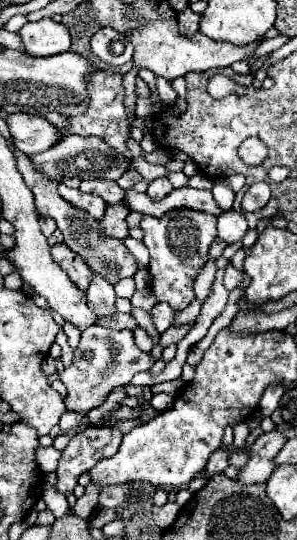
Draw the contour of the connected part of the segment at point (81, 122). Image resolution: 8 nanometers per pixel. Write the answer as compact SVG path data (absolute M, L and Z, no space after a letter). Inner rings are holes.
M98 69L94 73L90 73L86 77L86 91L90 97L88 109L86 113L78 115L78 117L66 117L68 125L58 129L60 135L68 135L68 133L76 133L80 137L100 137L102 141L106 141L116 153L120 153L122 157L132 159L132 154L127 147L127 141L130 138L131 126L126 117L126 107L124 107L124 83L122 83L122 75L110 69Z

